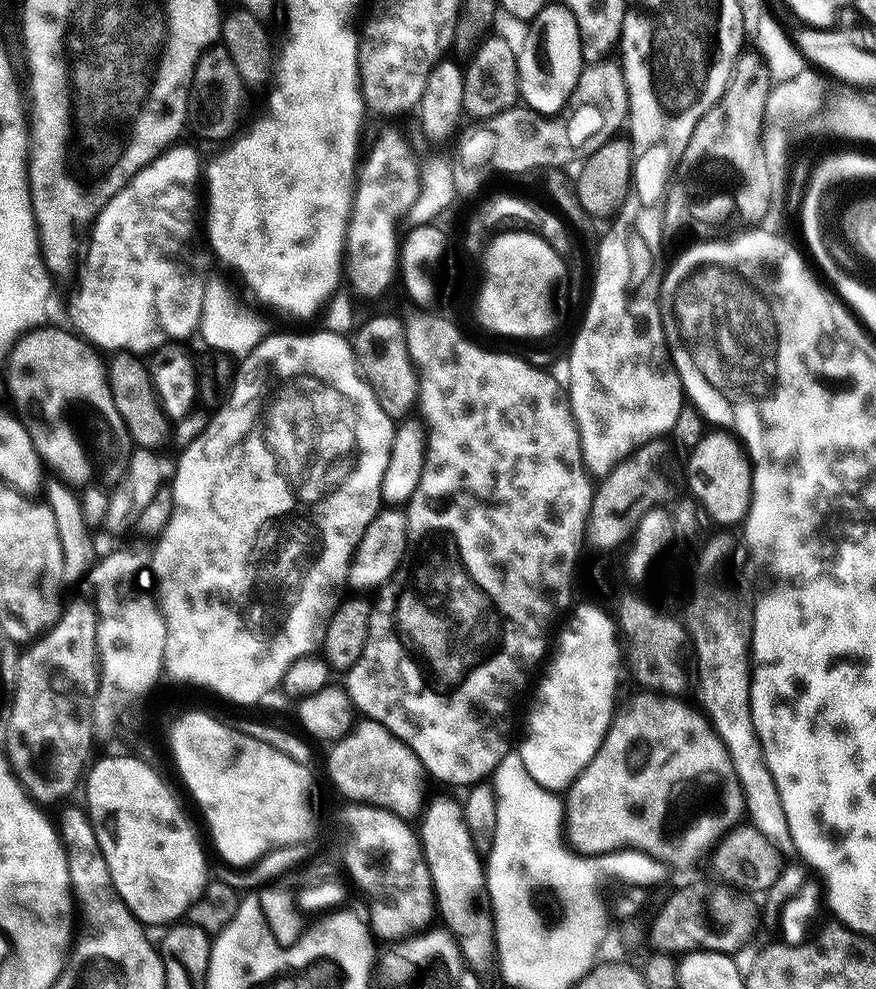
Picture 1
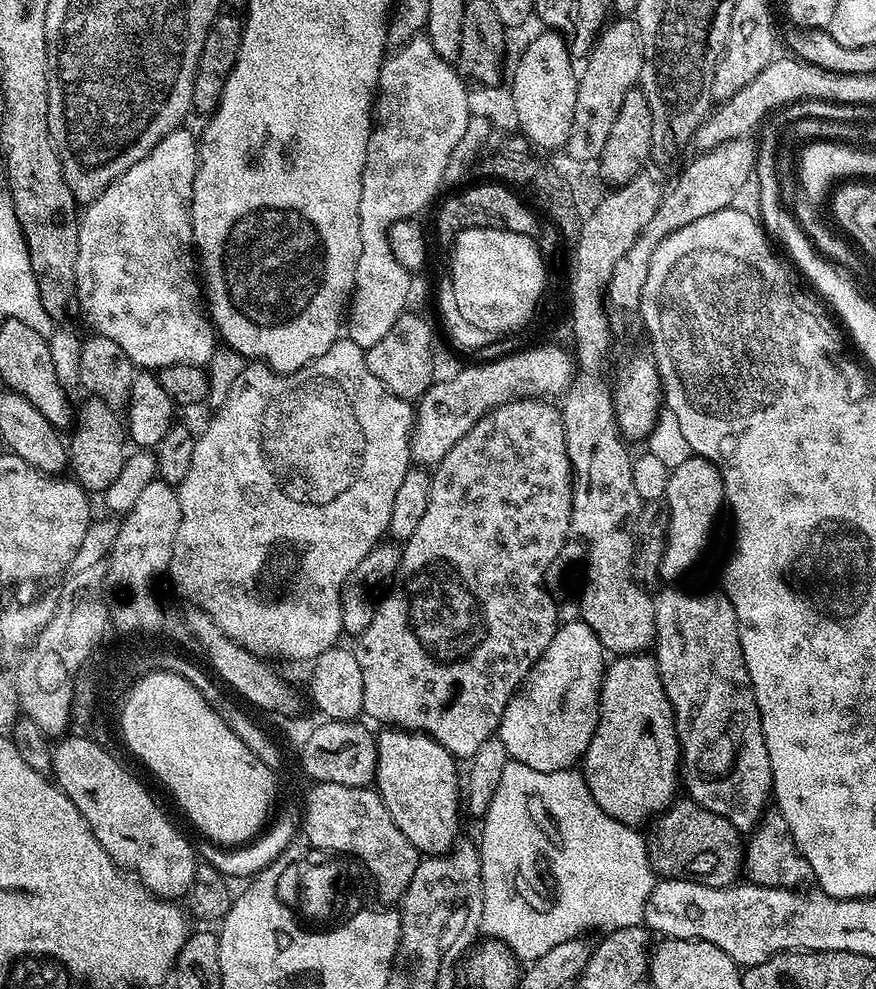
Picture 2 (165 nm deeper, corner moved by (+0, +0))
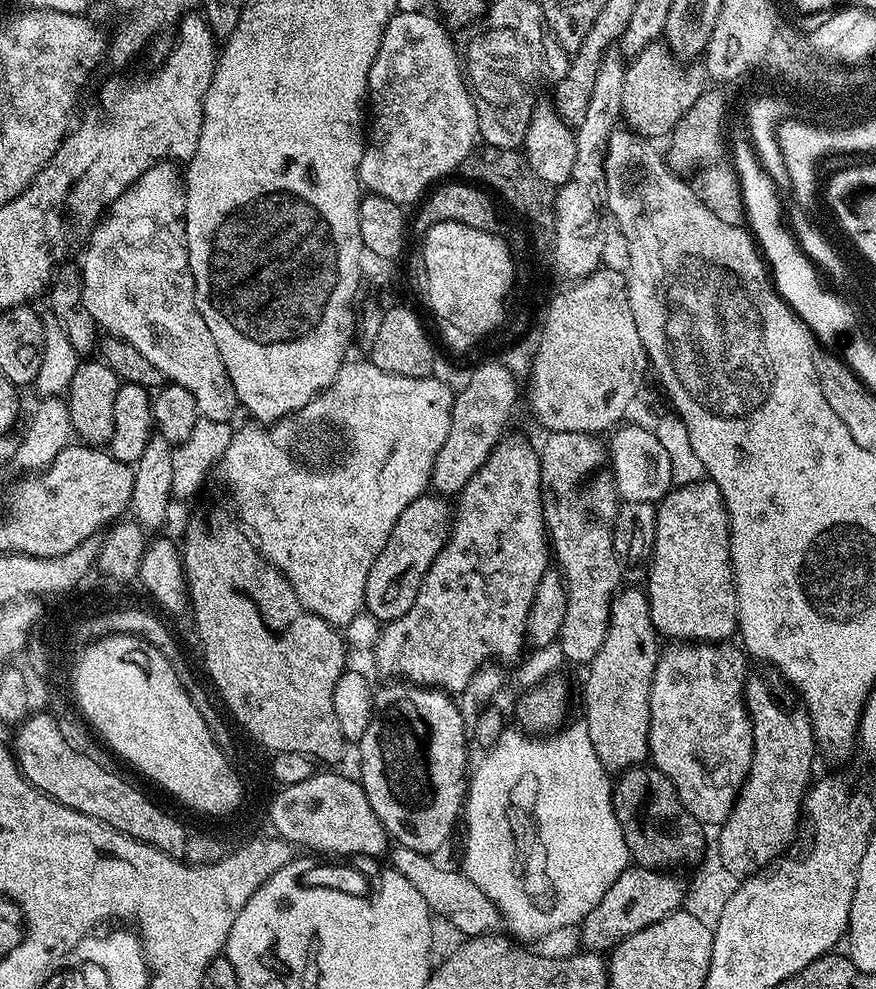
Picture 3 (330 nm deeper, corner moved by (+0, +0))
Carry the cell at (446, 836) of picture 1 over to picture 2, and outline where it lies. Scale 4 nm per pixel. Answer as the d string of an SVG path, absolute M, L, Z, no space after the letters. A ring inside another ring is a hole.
M395 726L381 732L384 733L376 736L374 787L386 810L390 810L394 826L410 838L413 846L425 857L443 856L461 835L462 776L456 773L457 757L424 732L409 732Z

